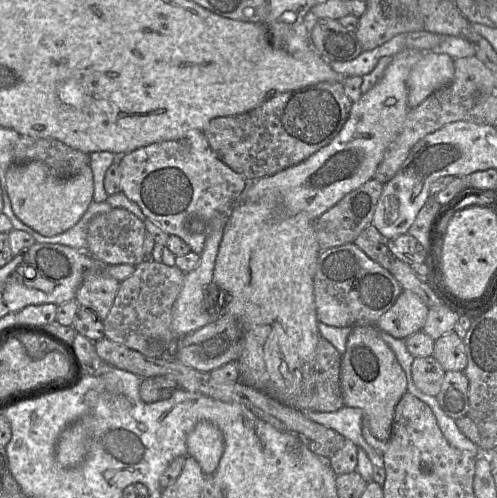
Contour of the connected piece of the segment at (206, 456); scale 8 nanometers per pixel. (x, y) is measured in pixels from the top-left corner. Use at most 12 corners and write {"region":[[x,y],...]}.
{"region":[[200,421],[186,440],[188,456],[205,475],[214,474],[224,437]]}

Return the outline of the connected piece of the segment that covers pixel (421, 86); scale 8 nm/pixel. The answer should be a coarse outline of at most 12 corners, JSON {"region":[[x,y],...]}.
{"region":[[423,51],[407,80],[416,107],[453,80],[454,59]]}

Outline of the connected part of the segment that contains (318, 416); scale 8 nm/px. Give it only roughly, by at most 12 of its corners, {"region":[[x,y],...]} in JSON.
{"region":[[344,405],[334,412],[306,412],[312,421],[335,430],[357,447],[362,409]]}

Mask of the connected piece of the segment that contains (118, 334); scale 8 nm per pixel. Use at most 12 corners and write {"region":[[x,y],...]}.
{"region":[[145,259],[120,282],[105,337],[168,356],[185,273]]}

